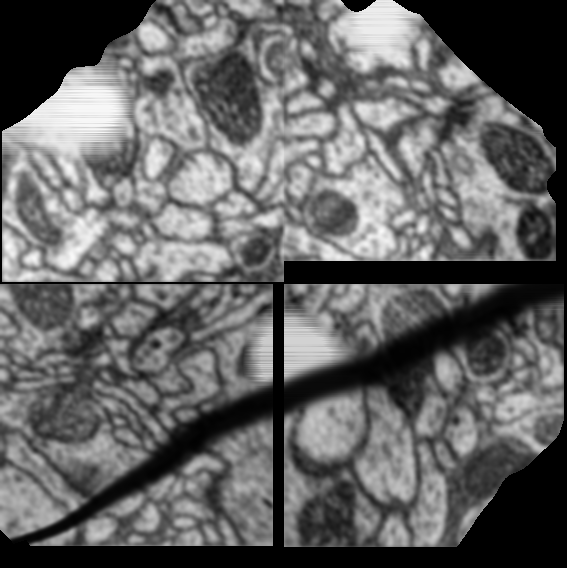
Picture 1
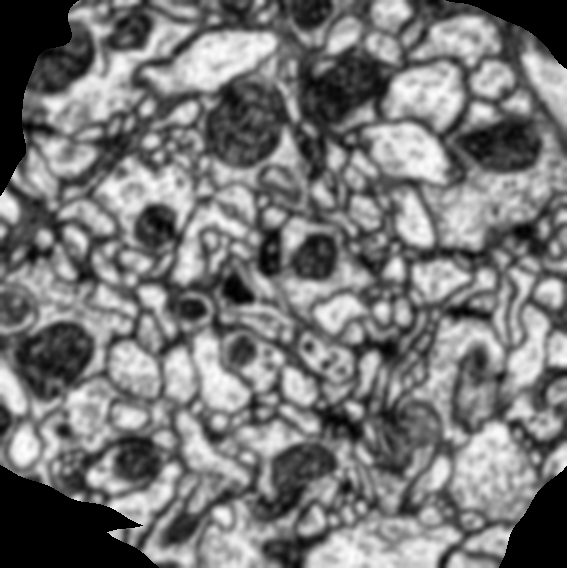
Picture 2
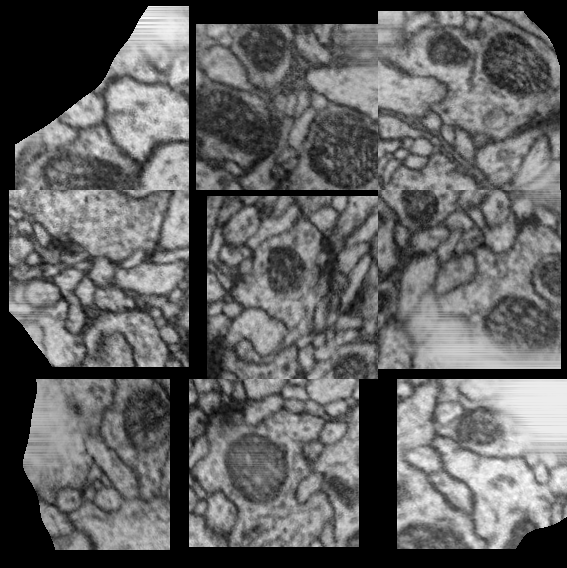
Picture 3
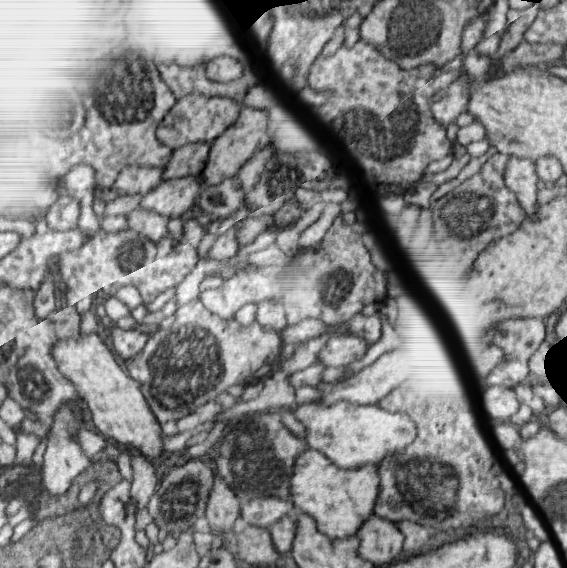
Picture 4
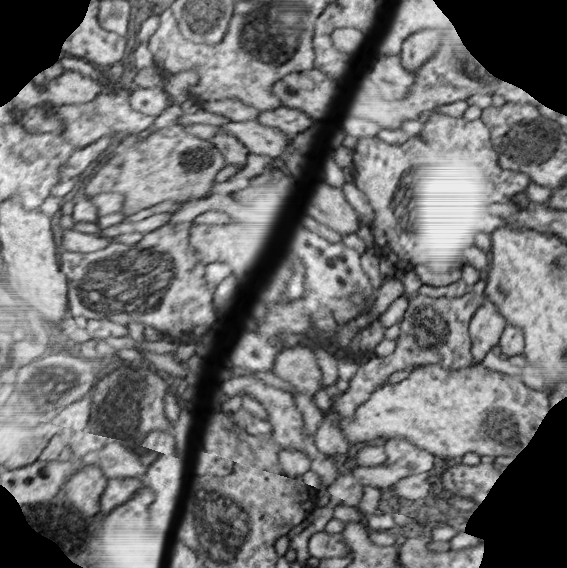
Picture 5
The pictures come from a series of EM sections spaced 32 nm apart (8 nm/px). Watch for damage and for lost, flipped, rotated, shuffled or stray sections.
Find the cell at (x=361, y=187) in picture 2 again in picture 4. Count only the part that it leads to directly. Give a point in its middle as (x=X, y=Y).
(x=310, y=377)

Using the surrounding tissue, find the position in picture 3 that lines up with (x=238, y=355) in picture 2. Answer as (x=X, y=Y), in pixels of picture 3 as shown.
(x=355, y=372)

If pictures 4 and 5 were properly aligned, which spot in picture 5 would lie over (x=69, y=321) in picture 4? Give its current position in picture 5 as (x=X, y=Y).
(x=31, y=199)

